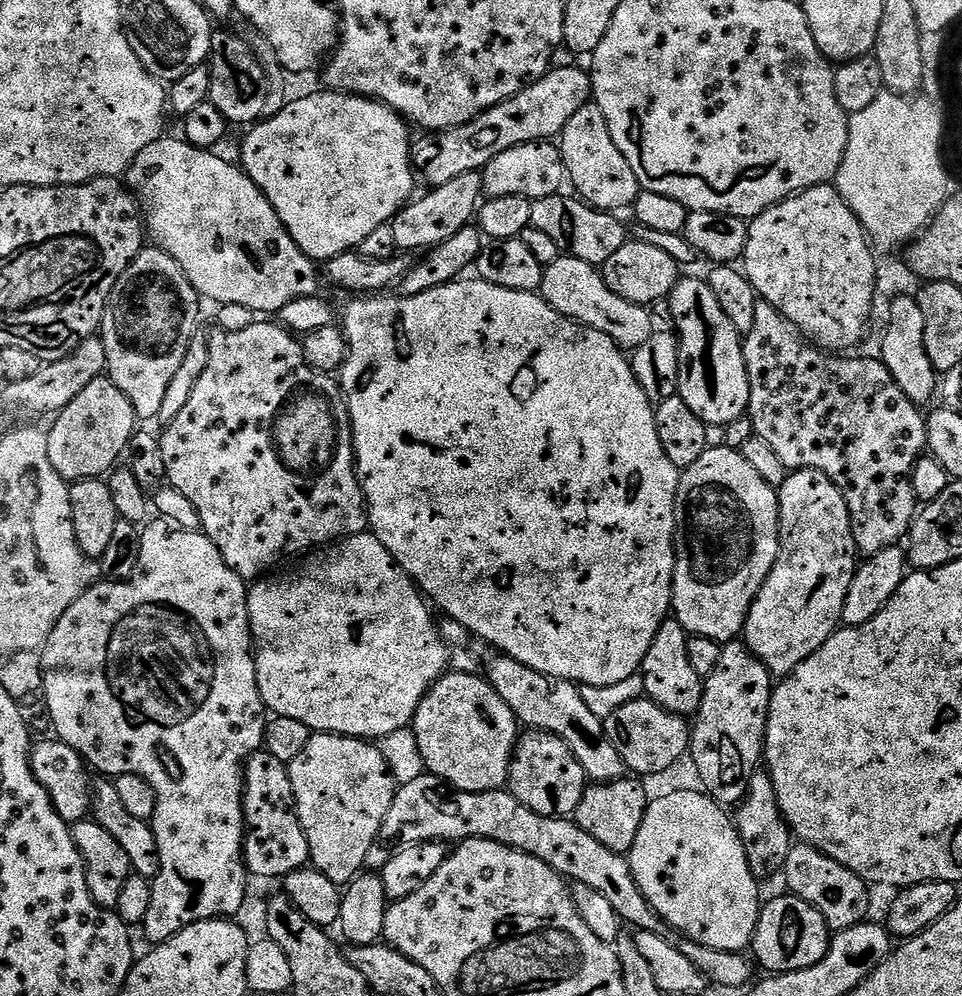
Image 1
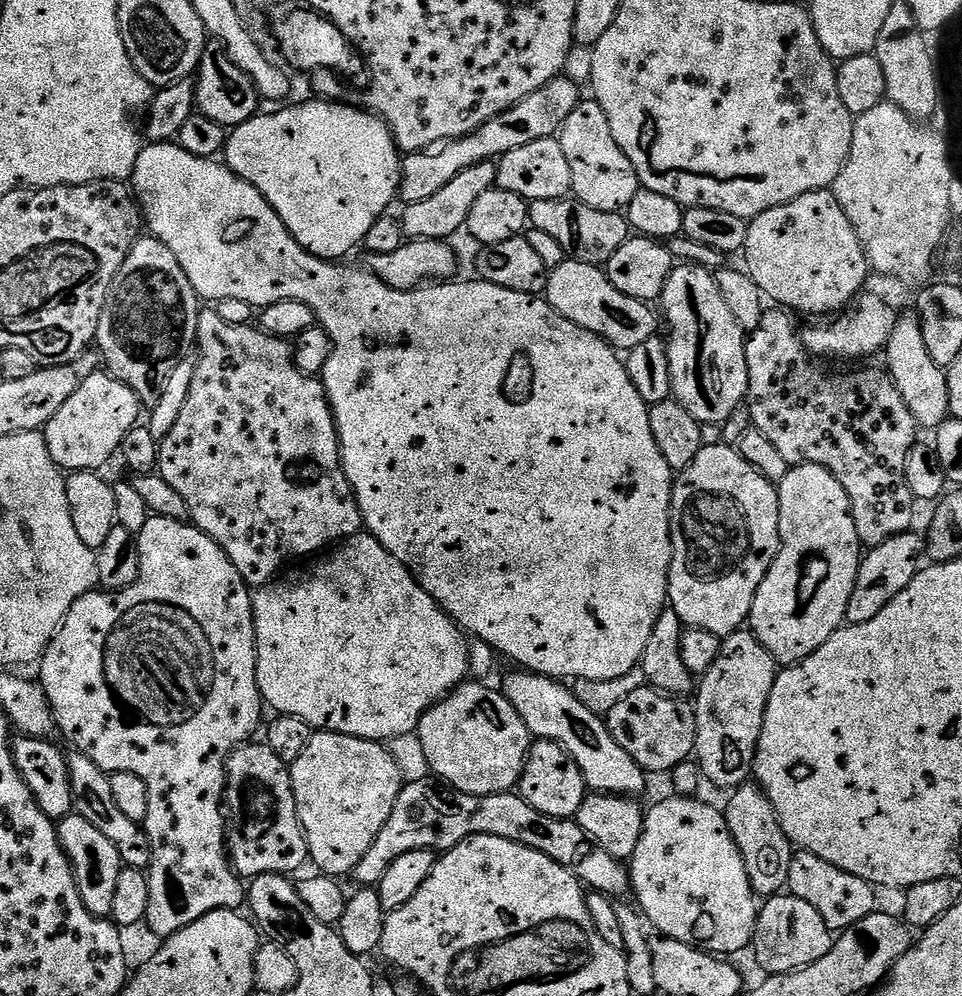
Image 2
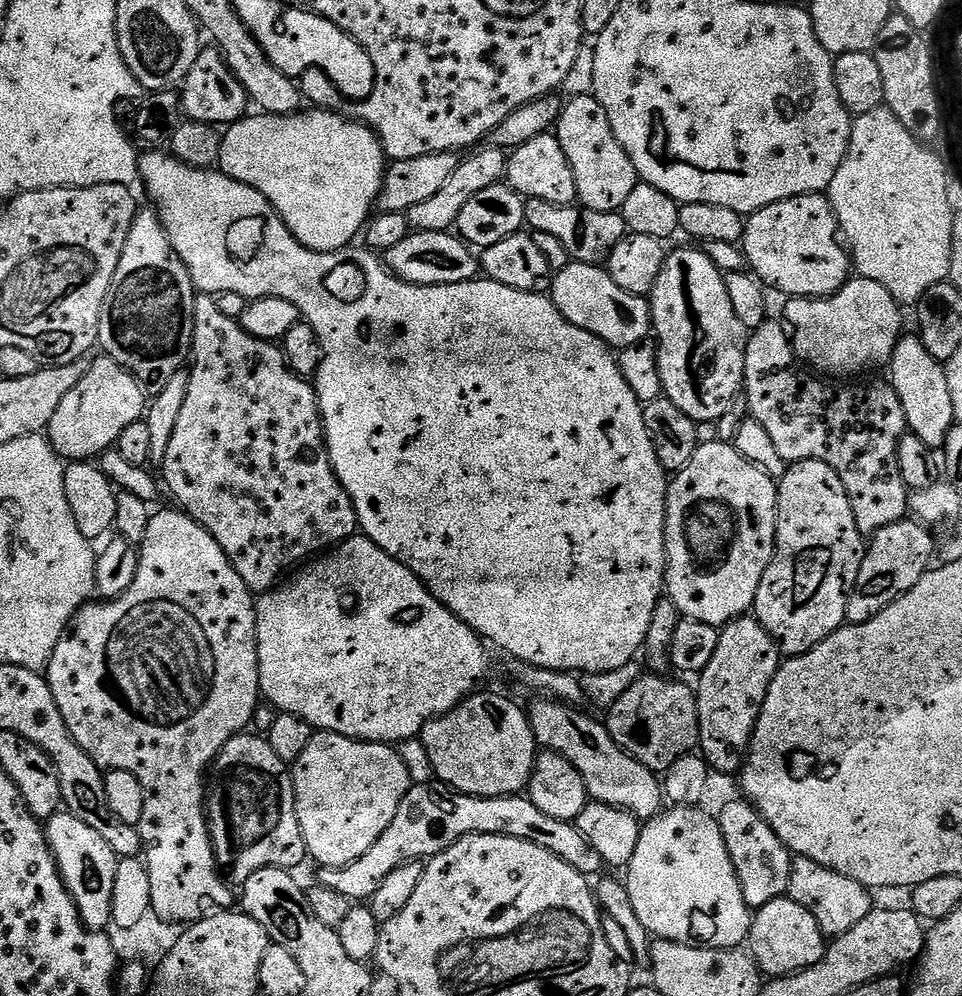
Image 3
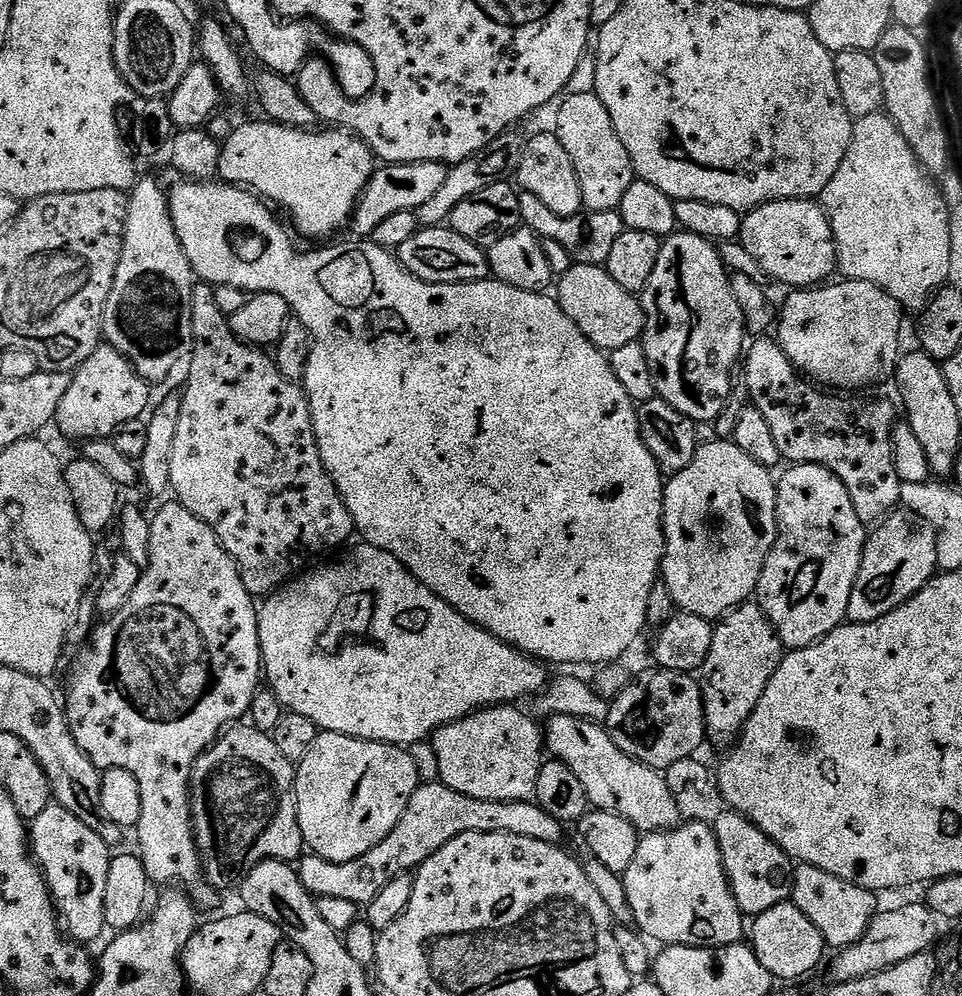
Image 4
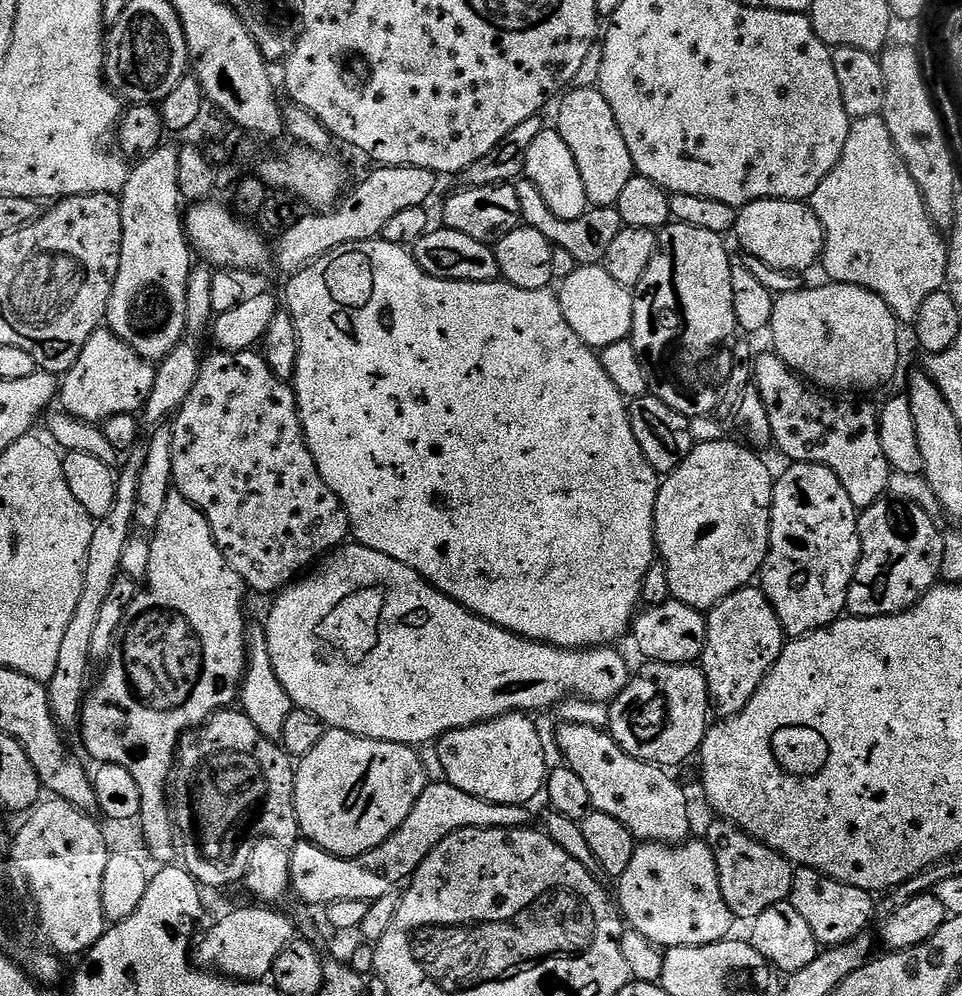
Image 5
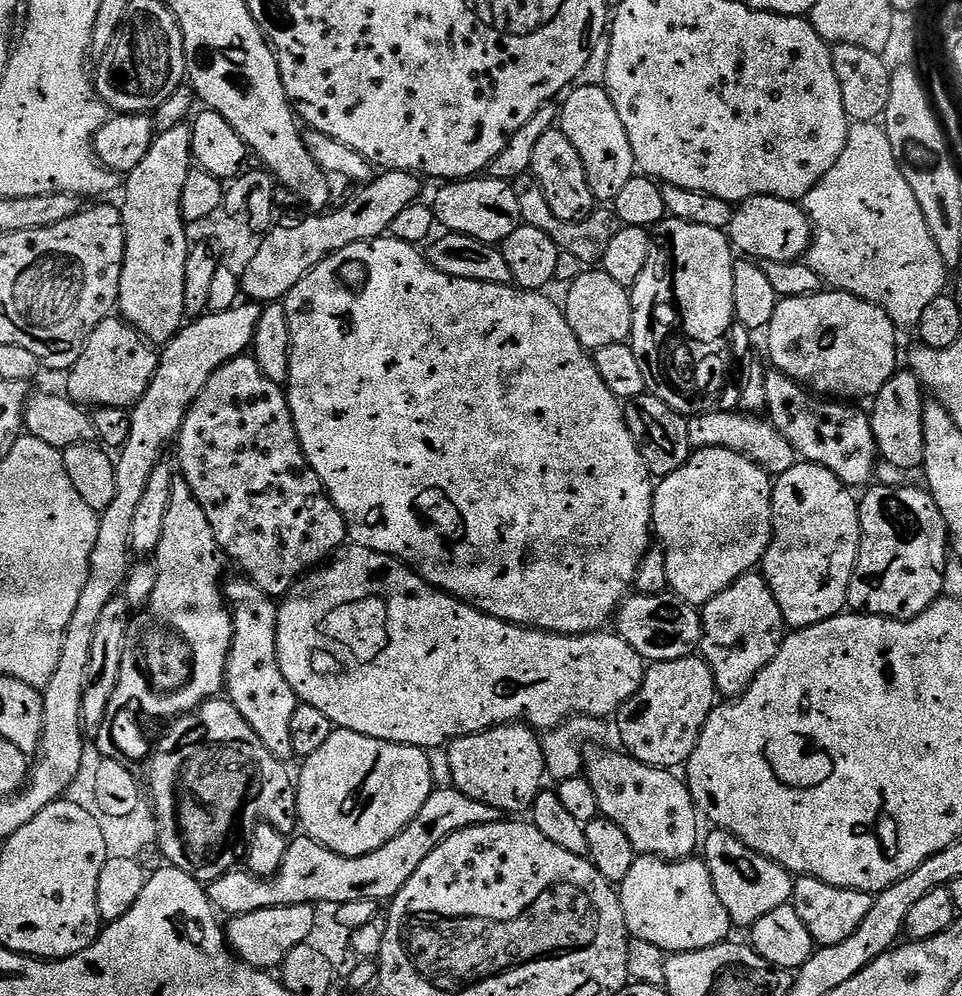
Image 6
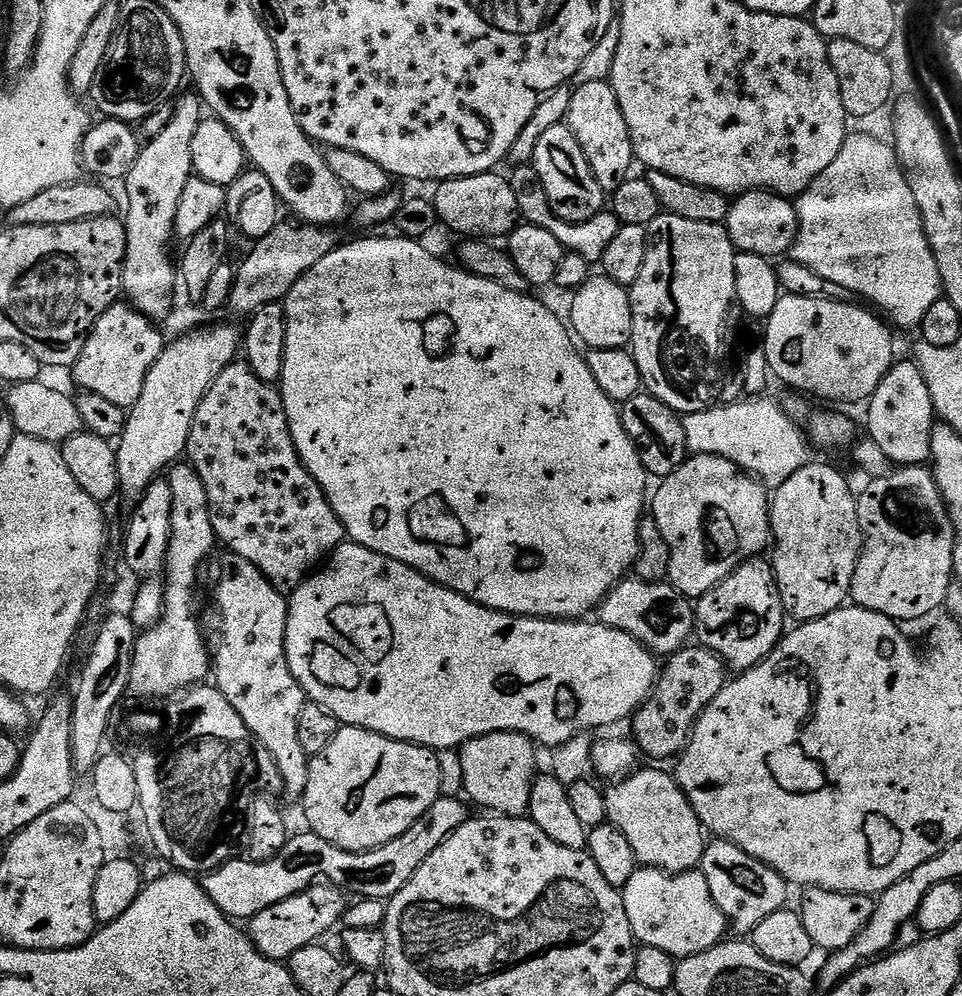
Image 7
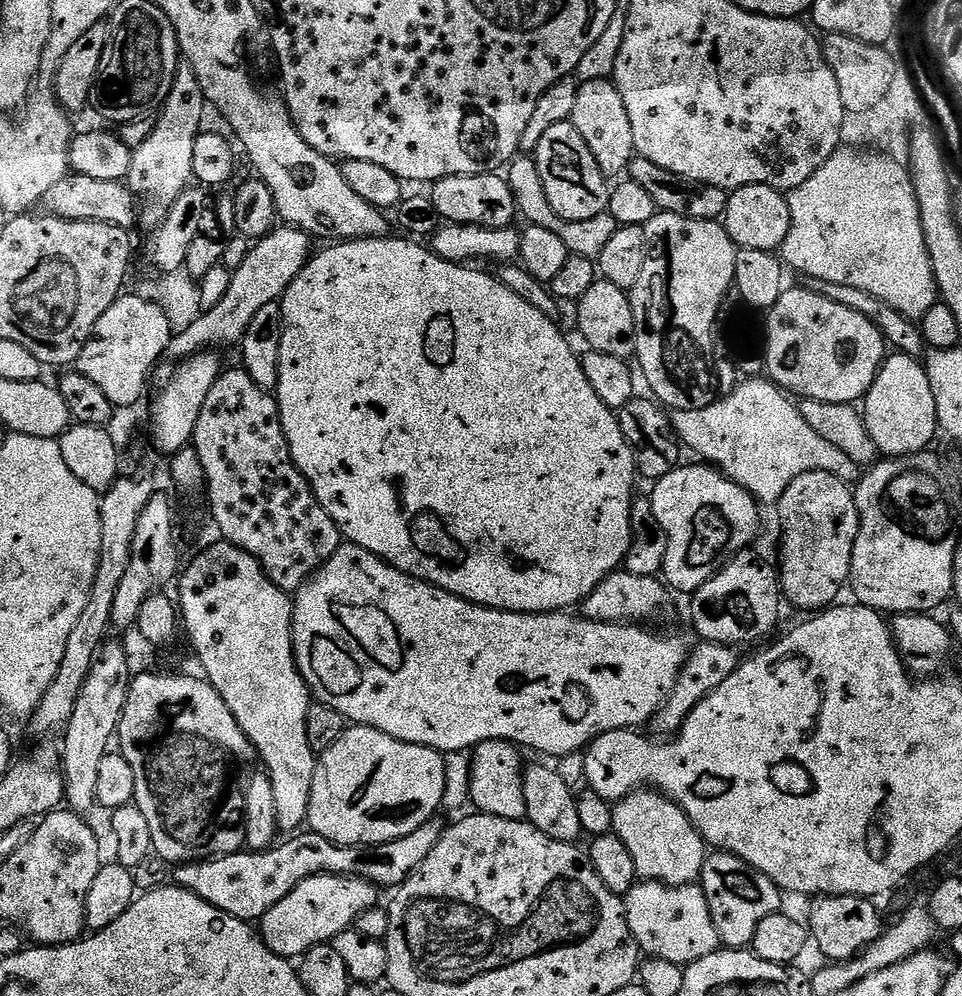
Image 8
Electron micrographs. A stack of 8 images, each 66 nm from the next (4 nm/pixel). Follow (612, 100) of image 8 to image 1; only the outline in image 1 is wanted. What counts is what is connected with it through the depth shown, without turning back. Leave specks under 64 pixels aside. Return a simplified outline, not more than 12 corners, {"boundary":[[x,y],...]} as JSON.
{"boundary":[[590,102],[558,147],[575,195],[623,213],[641,194],[630,162]]}

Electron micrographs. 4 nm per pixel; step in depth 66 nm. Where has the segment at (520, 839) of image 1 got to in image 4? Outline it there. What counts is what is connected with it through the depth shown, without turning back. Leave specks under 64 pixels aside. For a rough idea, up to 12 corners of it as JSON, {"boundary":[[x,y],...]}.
{"boundary":[[442,782],[414,790],[362,858],[308,854],[313,897],[367,906],[467,832],[557,843],[565,825],[527,800],[479,800]]}

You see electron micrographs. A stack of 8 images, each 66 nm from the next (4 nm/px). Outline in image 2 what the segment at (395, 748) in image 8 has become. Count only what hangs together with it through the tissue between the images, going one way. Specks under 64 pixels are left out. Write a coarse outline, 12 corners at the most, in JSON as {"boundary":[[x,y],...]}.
{"boundary":[[317,731],[290,767],[311,863],[355,873],[406,783],[383,743]]}

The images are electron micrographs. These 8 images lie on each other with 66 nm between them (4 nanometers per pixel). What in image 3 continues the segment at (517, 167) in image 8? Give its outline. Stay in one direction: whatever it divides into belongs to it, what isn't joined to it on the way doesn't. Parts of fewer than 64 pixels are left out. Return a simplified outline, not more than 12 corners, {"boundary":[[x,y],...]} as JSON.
{"boundary":[[525,199],[532,232],[569,261],[607,265],[629,235],[619,212]]}

